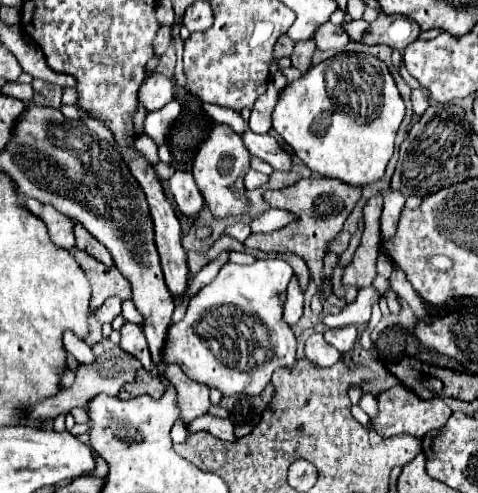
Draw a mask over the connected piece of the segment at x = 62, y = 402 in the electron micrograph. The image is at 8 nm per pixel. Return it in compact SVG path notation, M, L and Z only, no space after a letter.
M112 348L112 350L106 350L102 352L98 358L94 358L92 364L78 364L76 368L76 378L74 378L74 384L70 388L60 388L56 396L52 398L46 398L44 402L40 404L34 404L32 410L28 408L26 414L28 418L54 418L58 414L68 414L74 406L86 406L86 402L90 398L94 398L96 394L104 392L104 394L110 394L110 396L116 396L118 390L126 384L126 382L132 382L132 378L136 376L136 370L140 370L140 362L136 358L132 358L128 352L124 352L122 348Z

